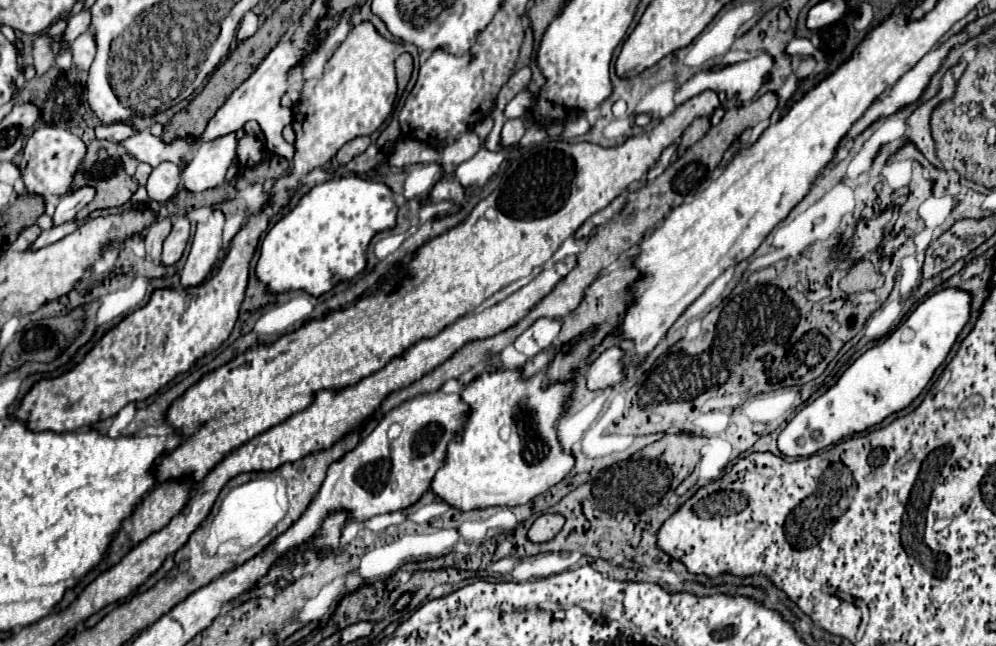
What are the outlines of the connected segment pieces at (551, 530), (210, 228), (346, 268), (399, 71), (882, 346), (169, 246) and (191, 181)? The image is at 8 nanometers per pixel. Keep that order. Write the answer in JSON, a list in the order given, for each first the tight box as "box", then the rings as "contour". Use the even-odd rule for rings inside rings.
[{"box":[528,514,564,542],"contour":[[[542,514],[540,518],[536,518],[536,522],[532,524],[530,532],[528,532],[528,538],[532,542],[546,542],[550,538],[554,538],[562,524],[564,524],[564,516],[562,514]]]},{"box":[180,210,224,288],"contour":[[[212,210],[208,220],[200,226],[196,226],[196,234],[192,238],[190,254],[186,260],[186,266],[180,274],[180,286],[190,288],[198,286],[212,270],[218,250],[222,246],[222,228],[224,228],[224,212]]]},{"box":[256,174,396,296],"contour":[[[354,174],[328,180],[314,186],[282,220],[278,220],[260,244],[260,258],[256,264],[256,276],[266,282],[270,292],[306,290],[312,296],[328,292],[338,280],[352,280],[366,266],[366,248],[376,232],[392,228],[396,224],[396,204],[392,190],[382,182],[362,180]]]},{"box":[396,54,412,90],"contour":[[[400,54],[396,60],[396,78],[398,78],[398,90],[404,90],[406,84],[410,82],[412,76],[412,56],[410,54]]]},{"box":[778,288,970,458],"contour":[[[946,288],[940,290],[932,296],[928,296],[908,318],[904,324],[900,324],[884,342],[872,346],[870,350],[866,350],[842,376],[840,380],[820,398],[816,398],[812,404],[804,406],[790,422],[788,426],[780,432],[778,436],[778,450],[784,456],[800,456],[800,458],[808,458],[814,452],[840,442],[846,436],[864,432],[866,428],[872,428],[876,424],[880,424],[886,416],[906,408],[922,390],[924,386],[930,382],[932,374],[936,372],[936,368],[946,360],[952,344],[956,342],[958,334],[962,332],[962,328],[966,326],[970,318],[970,294],[956,290],[956,288]]]},{"box":[162,216,190,264],"contour":[[[178,216],[170,236],[164,240],[164,252],[162,252],[162,264],[174,264],[180,260],[186,242],[190,238],[190,220],[186,216]]]},{"box":[182,132,236,192],"contour":[[[232,132],[232,136],[220,136],[220,140],[202,142],[182,170],[182,186],[192,192],[204,192],[226,182],[224,174],[234,158],[236,132]]]}]

